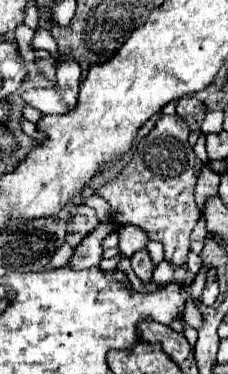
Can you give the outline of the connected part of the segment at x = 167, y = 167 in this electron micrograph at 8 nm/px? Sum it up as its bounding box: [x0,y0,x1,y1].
[98,116,202,264]

